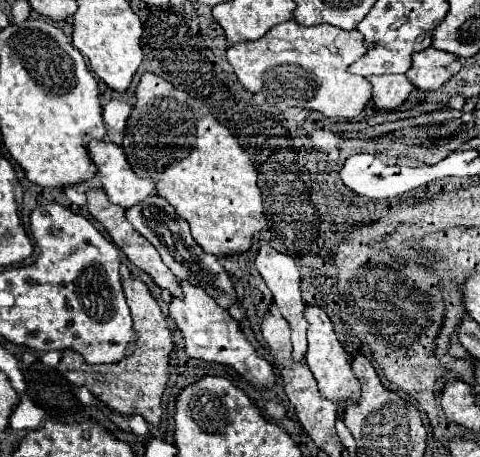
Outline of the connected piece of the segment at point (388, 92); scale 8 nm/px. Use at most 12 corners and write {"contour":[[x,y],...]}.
{"contour":[[369,76],[371,104],[393,110],[413,90],[405,76]]}

